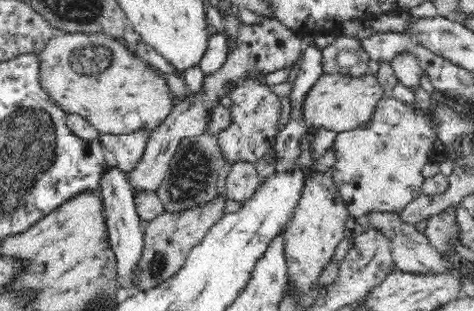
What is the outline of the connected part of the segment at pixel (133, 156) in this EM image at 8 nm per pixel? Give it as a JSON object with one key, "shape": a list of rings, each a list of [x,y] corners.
{"shape":[[[140,129],[134,133],[122,135],[100,134],[98,141],[100,147],[114,153],[118,169],[130,171],[138,165],[150,134],[150,129]]]}

